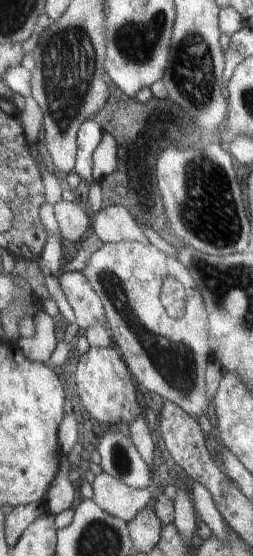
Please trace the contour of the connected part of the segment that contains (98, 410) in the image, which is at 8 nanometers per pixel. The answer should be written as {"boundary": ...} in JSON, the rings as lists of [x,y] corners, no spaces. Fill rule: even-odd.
{"boundary":[[[91,348],[80,358],[76,374],[79,395],[89,413],[100,423],[117,424],[121,421],[131,425],[145,414],[145,405],[138,382],[131,372],[127,361],[113,348]]]}

